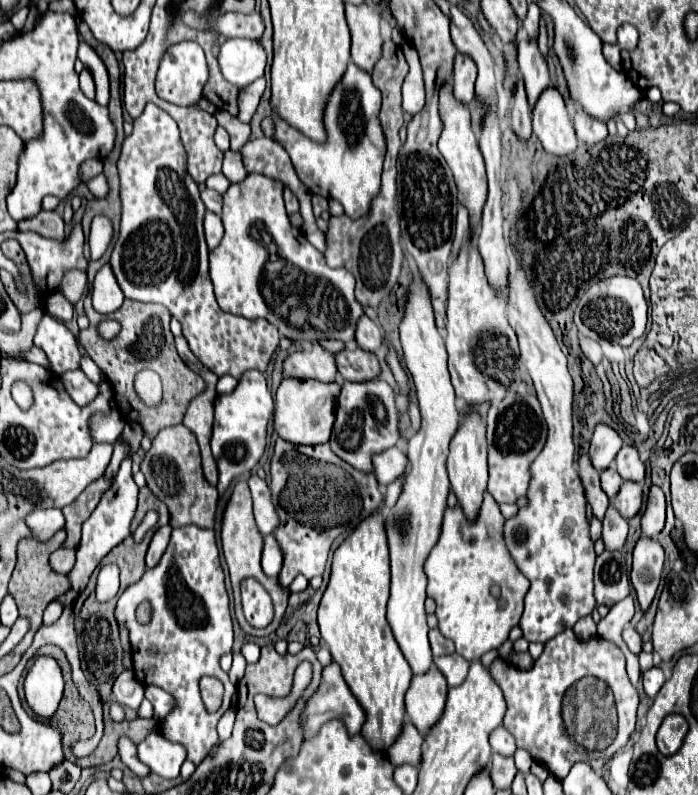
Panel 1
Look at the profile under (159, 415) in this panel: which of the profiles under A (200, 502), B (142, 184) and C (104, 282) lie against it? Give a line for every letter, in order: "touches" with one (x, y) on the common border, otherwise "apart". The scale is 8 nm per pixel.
A: touches (166, 427)
B: touches (152, 302)
C: touches (109, 313)

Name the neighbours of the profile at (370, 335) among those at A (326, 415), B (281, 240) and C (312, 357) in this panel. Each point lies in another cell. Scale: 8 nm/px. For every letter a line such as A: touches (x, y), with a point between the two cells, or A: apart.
A: apart
B: touches (355, 329)
C: apart

